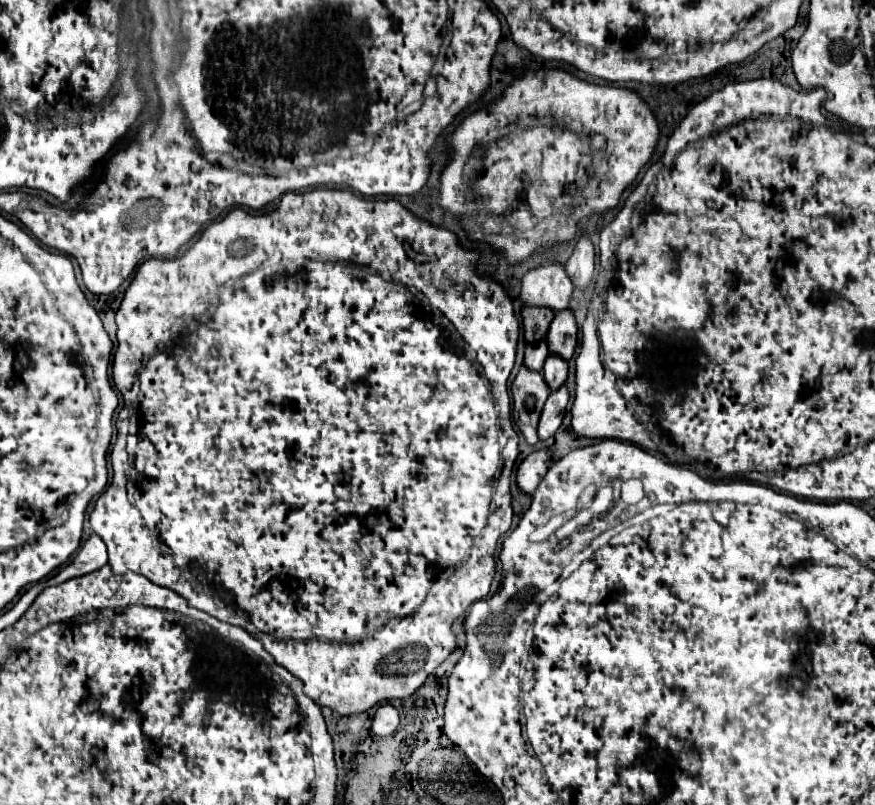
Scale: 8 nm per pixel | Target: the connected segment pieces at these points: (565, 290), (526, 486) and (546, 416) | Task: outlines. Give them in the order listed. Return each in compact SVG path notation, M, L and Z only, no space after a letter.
M545 261L523 277L519 301L523 307L547 307L553 313L559 313L567 309L571 293L573 285L565 275L563 265Z
M537 449L533 451L527 459L521 461L521 465L517 467L517 487L527 493L533 495L539 481L545 477L547 469L551 463L551 451L549 449Z
M565 385L559 391L549 395L549 399L547 399L545 407L543 407L543 413L541 413L539 427L537 427L537 435L539 435L541 441L553 437L555 431L561 427L561 419L563 419L567 401L569 401L569 393L567 393Z

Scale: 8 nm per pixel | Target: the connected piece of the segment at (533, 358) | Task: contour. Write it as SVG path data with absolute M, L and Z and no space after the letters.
M541 341L537 347L527 347L525 349L525 361L523 361L523 365L527 369L531 369L531 371L541 371L547 355L549 355L549 349L545 347L545 341Z

